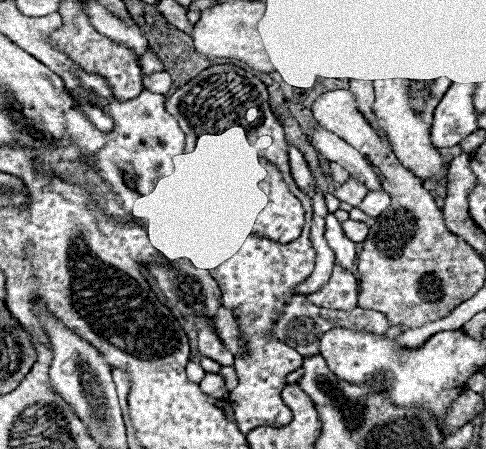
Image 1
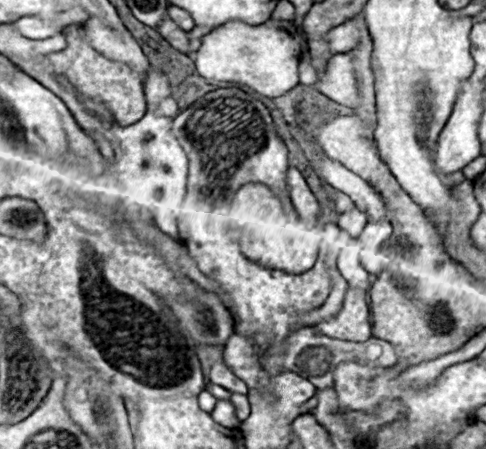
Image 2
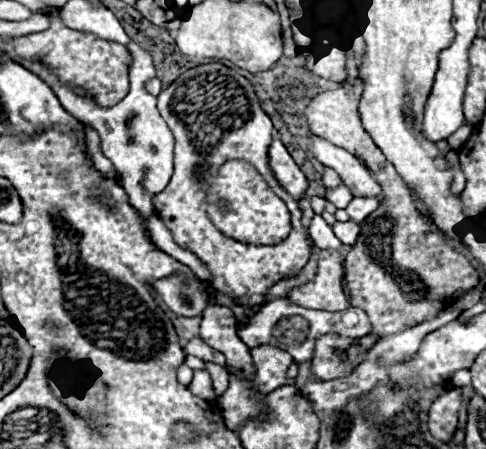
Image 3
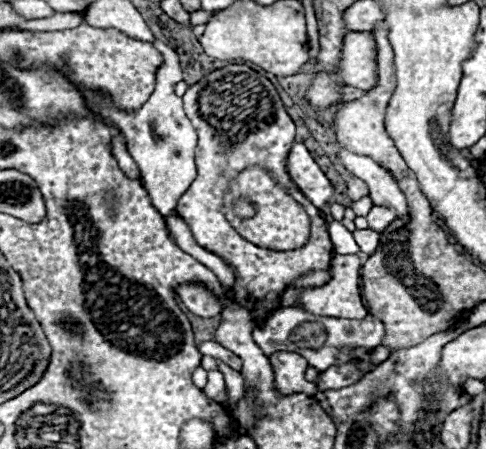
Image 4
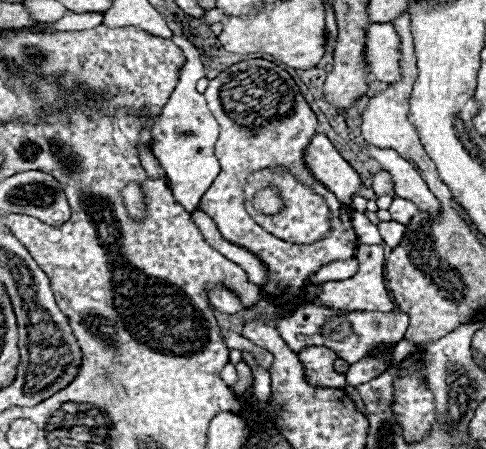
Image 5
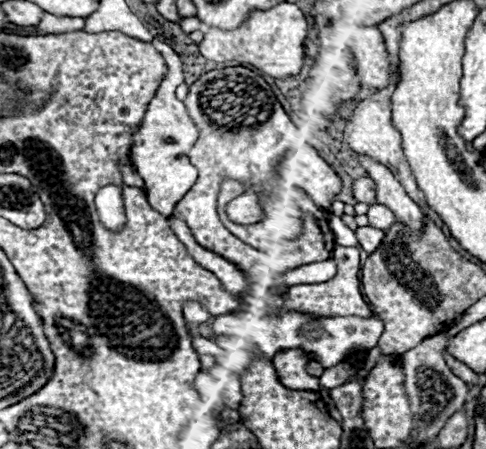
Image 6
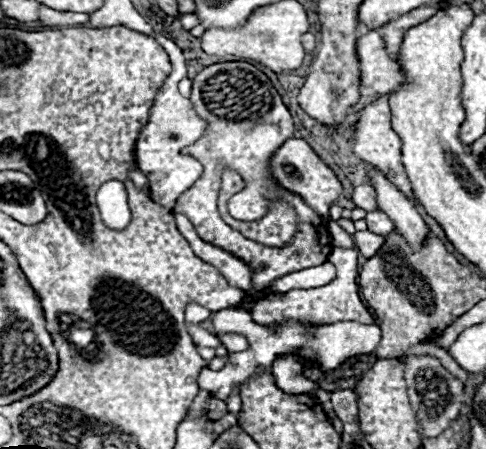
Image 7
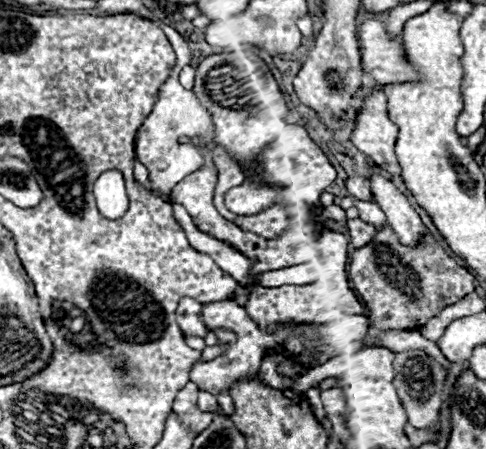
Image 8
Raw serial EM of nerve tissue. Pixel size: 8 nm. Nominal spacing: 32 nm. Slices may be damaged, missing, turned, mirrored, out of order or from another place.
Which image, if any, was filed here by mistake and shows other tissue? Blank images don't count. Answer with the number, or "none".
none

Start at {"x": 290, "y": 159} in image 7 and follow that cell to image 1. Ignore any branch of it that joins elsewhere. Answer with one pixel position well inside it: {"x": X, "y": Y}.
{"x": 301, "y": 173}

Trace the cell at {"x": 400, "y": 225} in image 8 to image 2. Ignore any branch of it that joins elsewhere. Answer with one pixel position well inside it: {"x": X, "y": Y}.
{"x": 366, "y": 198}

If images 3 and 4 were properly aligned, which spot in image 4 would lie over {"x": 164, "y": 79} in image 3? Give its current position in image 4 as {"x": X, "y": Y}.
{"x": 189, "y": 81}

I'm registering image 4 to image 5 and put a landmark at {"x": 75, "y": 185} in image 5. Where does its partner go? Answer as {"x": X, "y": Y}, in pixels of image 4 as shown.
{"x": 52, "y": 184}

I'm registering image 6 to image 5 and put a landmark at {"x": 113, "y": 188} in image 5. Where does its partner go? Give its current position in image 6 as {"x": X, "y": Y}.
{"x": 88, "y": 193}

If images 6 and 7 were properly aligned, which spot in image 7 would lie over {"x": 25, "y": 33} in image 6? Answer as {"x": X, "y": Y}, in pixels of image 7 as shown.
{"x": 27, "y": 29}

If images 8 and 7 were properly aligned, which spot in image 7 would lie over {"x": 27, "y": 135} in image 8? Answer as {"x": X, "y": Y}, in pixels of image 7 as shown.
{"x": 28, "y": 151}

